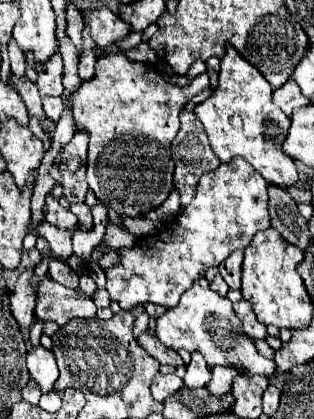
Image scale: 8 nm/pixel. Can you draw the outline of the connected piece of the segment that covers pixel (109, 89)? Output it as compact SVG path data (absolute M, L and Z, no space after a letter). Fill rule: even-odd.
M120 51L108 53L96 61L94 79L84 81L82 87L74 93L72 115L74 115L76 125L82 131L86 131L90 137L86 181L100 203L104 203L106 207L114 209L120 215L136 217L136 215L148 215L152 209L156 209L170 195L172 171L174 171L170 145L180 129L178 115L184 109L184 105L194 95L204 91L208 85L210 85L210 81L208 81L206 73L198 75L186 87L170 85L160 77L160 73L154 67L130 61Z

